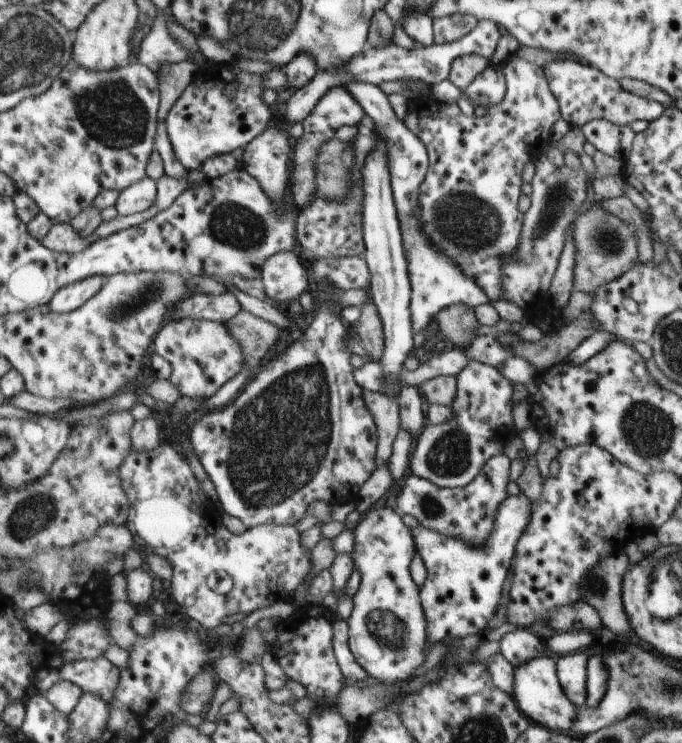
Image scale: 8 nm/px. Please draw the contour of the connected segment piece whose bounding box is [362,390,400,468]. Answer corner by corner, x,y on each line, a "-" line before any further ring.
363,391
364,403
373,417
375,423
377,440
374,454
375,466
387,466
391,456
392,444
397,431
400,429
398,419
398,404
396,397
390,397
385,393
374,393

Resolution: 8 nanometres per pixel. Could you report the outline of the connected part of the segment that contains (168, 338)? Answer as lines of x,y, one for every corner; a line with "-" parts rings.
193,317
168,320
160,330
153,350
165,358
172,367
170,381
178,386
181,395
193,398
203,397
207,400
212,397
226,382
235,378
243,368
242,344
234,338
224,323
210,320
199,320

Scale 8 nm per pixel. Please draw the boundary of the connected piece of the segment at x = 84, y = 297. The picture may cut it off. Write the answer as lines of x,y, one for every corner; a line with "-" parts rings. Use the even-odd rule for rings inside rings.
94,276
63,287
50,302
51,311
68,313
81,308
86,302
89,302
96,294
101,292
106,282
107,278

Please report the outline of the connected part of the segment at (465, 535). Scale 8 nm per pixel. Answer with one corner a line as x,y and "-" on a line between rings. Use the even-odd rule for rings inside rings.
503,453
491,457
481,472
469,484
462,487
438,487
427,479
415,475
405,478
401,491
395,500
399,515
406,514
416,518
423,528
438,532
446,537
462,539
471,547
481,547
494,529
494,516
498,506
507,496
510,460

